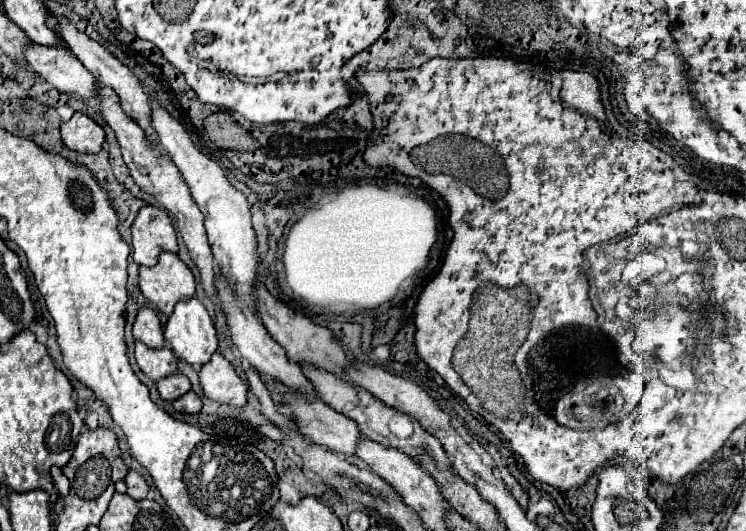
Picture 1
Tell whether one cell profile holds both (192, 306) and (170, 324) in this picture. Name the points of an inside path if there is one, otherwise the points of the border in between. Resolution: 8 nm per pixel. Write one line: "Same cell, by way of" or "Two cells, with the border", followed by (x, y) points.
Same cell, by way of (180, 315)

